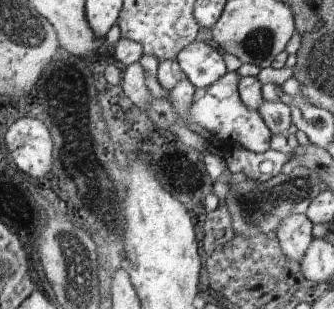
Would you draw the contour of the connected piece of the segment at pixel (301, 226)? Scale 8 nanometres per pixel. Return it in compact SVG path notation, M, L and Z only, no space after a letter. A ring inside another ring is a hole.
M305 214L288 215L277 229L277 237L288 262L299 264L313 241L313 224Z

